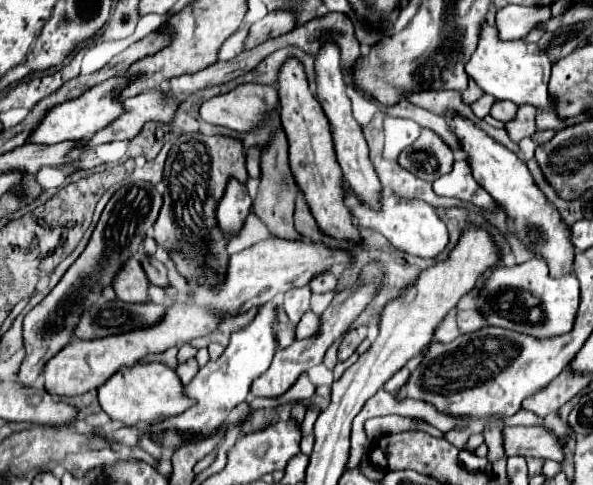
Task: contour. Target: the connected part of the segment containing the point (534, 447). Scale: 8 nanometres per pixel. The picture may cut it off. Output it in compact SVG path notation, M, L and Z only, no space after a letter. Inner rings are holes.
M504 427L504 451L508 457L542 457L564 463L564 445L568 435L556 435L548 427Z

